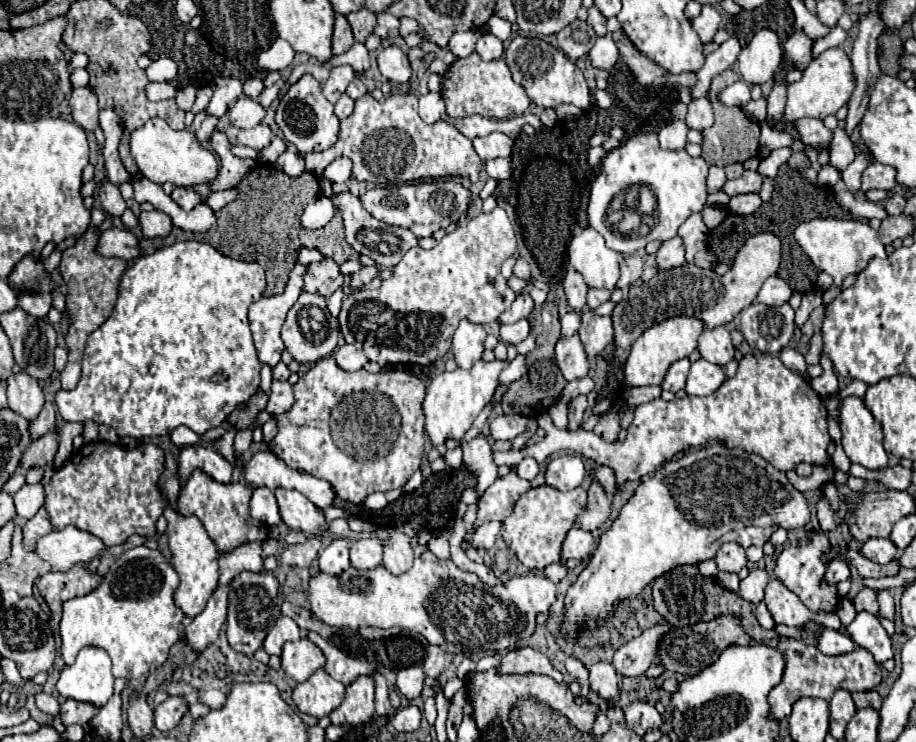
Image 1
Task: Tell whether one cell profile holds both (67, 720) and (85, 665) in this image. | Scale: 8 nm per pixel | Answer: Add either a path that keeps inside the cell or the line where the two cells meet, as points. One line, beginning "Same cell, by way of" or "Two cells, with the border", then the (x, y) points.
Two cells, with the border (60, 698), (72, 699), (77, 700), (78, 702), (93, 704), (93, 707), (99, 709)

